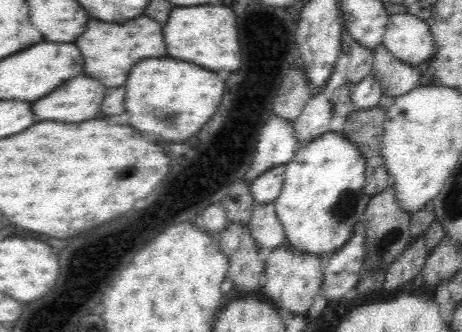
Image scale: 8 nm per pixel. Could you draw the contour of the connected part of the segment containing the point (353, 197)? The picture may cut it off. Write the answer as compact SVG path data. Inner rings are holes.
M330 131L320 133L310 142L300 145L292 160L289 160L284 167L283 187L274 201L278 218L284 225L286 242L294 247L294 252L320 255L326 260L348 240L355 224L365 218L365 211L371 198L364 192L366 157L343 132Z

